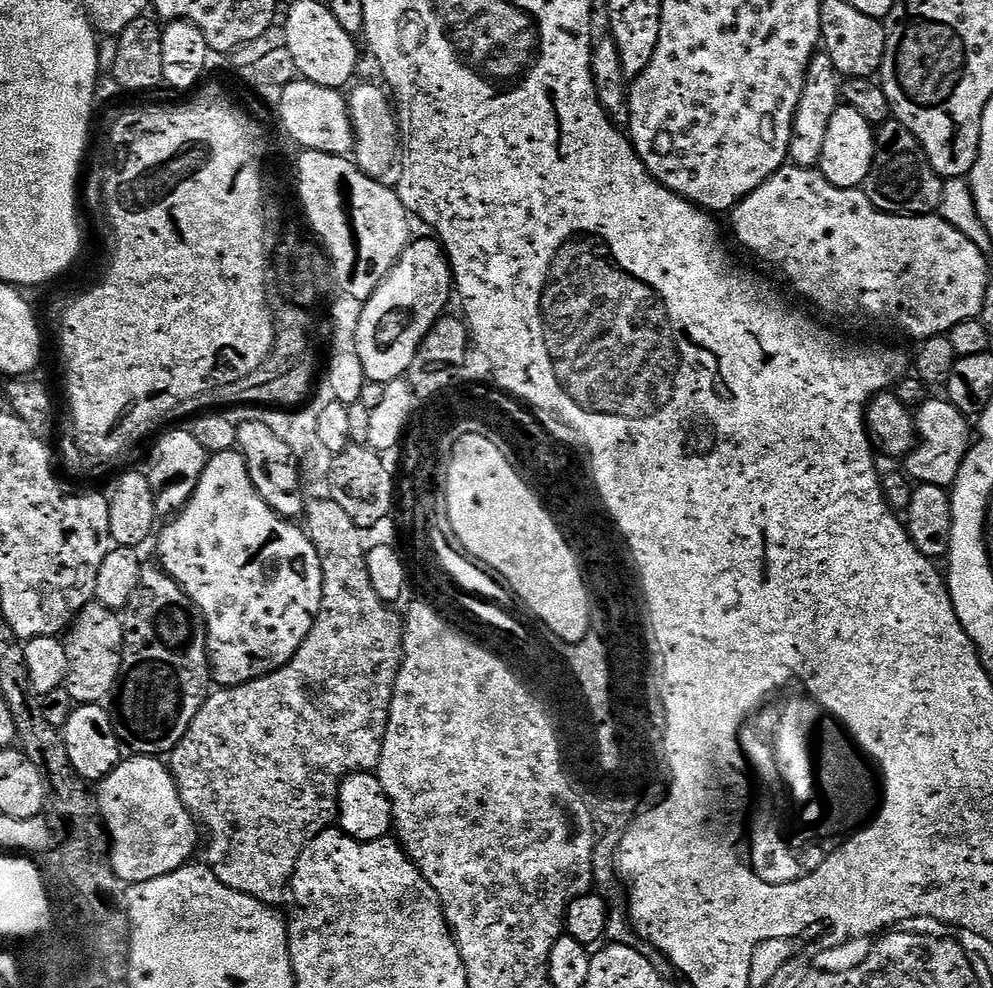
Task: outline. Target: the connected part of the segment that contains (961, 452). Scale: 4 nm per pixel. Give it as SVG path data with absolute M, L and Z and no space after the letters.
M929 398L915 409L914 415L916 417L916 447L912 449L910 455L903 461L902 468L905 473L916 484L929 484L930 486L938 486L939 488L951 489L958 478L958 470L962 470L962 462L966 458L969 448L974 443L974 428L970 425L969 417L966 417L956 409L956 407L946 398Z

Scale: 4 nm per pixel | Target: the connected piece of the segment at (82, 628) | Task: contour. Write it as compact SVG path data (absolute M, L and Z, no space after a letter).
M94 600L79 612L64 636L67 656L65 688L75 705L103 703L115 691L124 655L123 619Z

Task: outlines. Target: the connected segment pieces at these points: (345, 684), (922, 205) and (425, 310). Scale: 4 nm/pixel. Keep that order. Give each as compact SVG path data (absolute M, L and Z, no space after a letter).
M327 498L307 501L302 524L314 550L318 550L318 558L322 566L322 606L316 615L316 621L310 634L302 642L300 649L293 654L291 660L280 667L277 672L269 672L266 676L239 684L237 688L220 688L213 691L198 710L194 722L190 722L190 726L184 737L178 742L178 746L170 753L172 777L176 780L182 802L202 825L203 831L206 833L207 844L209 840L206 860L212 873L226 886L265 902L276 902L276 899L283 892L285 895L302 850L318 833L323 832L337 819L340 781L346 776L351 776L354 772L372 772L380 765L382 742L388 725L392 695L400 663L404 657L404 626L401 617L395 616L392 613L393 609L385 604L382 598L378 598L378 594L370 582L370 574L366 566L365 533L357 524L350 522L346 510L342 510L342 506L338 506L338 502Z
M895 118L879 125L876 137L876 153L872 159L872 169L864 181L862 190L883 212L895 216L930 216L940 207L944 180L928 164L926 154L906 126Z
M413 239L400 260L388 272L373 296L362 304L360 320L354 325L356 331L356 345L354 351L361 360L362 370L367 381L389 384L392 380L401 379L411 369L414 358L426 338L430 329L445 315L448 299L453 299L454 285L452 282L452 267L448 264L448 257L439 240Z

